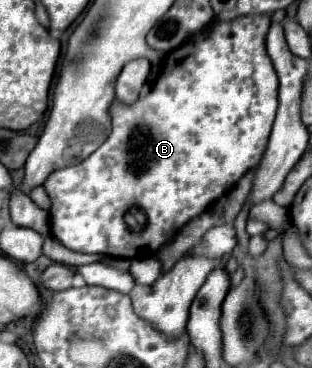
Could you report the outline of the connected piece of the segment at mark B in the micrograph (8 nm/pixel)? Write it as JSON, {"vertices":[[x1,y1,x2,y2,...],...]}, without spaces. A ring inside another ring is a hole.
{"vertices":[[243,16,233,22,213,22,209,24,203,32,195,34,191,40,187,40,181,48,171,52,165,60,165,68,159,74,159,78,153,84,153,90,145,96,139,98,135,104,125,106,115,100,111,108,111,118,113,118,113,130,109,138,83,162,57,170,53,176,45,180,45,190,51,198,51,232,53,236,69,250,75,252,87,252,87,254,105,254,105,256,115,256,115,258,133,258,133,256,151,256,155,254,163,244,167,244,181,226,185,226,191,218,199,216,207,204,213,200,225,196,227,192,233,190,233,184,239,182,243,174,247,174,251,168,255,168,265,152,265,144,269,140,269,132,273,128,275,112,277,112,277,74,275,68,265,52,265,36,269,30,269,18,271,16]]}

